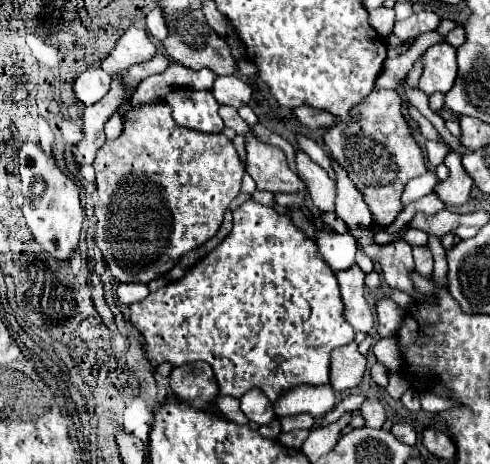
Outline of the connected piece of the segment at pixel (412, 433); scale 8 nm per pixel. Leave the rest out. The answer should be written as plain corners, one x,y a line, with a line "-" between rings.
402,422
402,424
396,424
396,428
392,428
392,434
398,438
398,440
402,440
404,444
410,444
410,446
414,446
416,444
416,430
410,426
410,424
406,424
406,422

